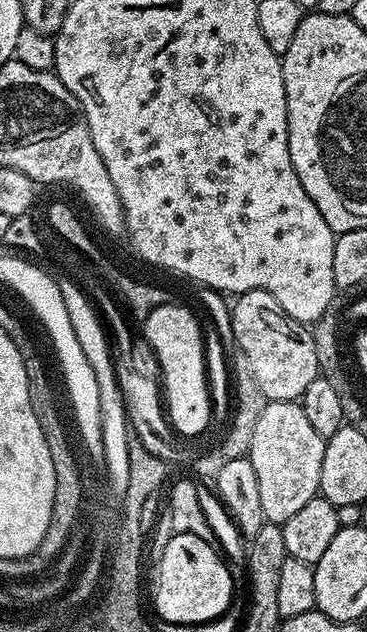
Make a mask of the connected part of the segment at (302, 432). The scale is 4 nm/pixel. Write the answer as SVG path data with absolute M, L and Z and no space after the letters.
M267 401L260 419L256 419L256 431L252 431L252 447L249 451L252 471L256 471L256 484L260 487L260 507L263 518L269 524L282 525L308 499L319 496L320 463L324 463L326 442L308 423L298 401Z

